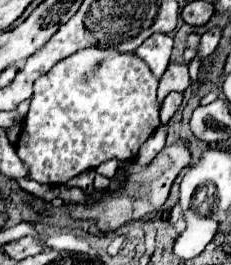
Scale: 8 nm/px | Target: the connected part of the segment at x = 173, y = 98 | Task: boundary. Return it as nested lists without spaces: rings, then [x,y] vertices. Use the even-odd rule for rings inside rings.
[[[171,92],[163,100],[163,106],[161,106],[161,124],[169,124],[169,120],[177,112],[177,108],[181,106],[181,100],[183,100],[183,94],[179,94],[179,92]]]

